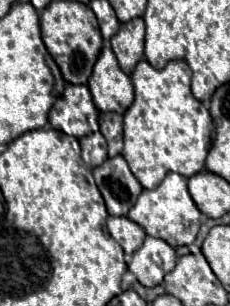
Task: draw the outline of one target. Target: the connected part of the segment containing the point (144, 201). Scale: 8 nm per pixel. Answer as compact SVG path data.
M170 172L158 188L142 190L136 206L128 212L128 218L132 222L140 224L148 236L162 238L172 248L190 246L196 240L196 234L200 230L200 210L196 208L192 196L188 192L188 180L176 172Z

